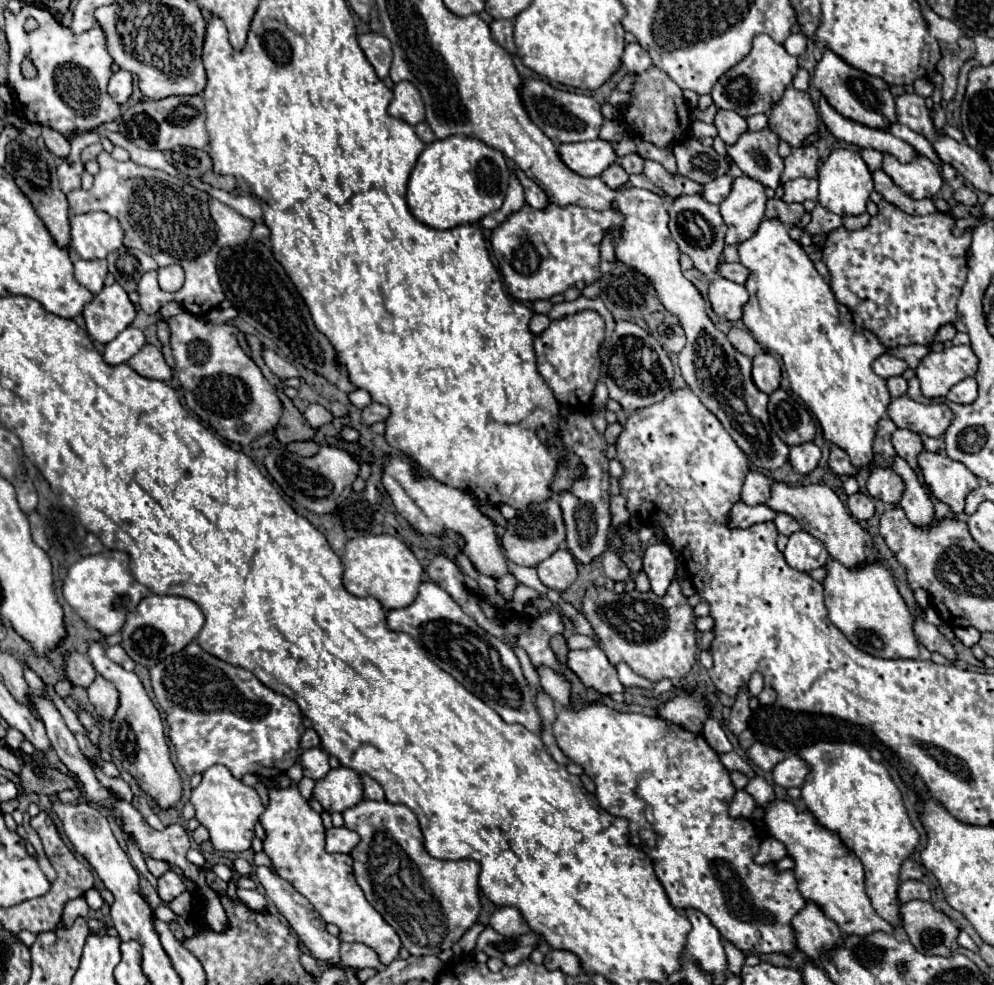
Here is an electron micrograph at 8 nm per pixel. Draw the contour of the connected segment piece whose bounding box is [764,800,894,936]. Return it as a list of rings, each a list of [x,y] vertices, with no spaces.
[[[774,800],[766,808],[764,822],[770,834],[780,840],[786,846],[788,854],[794,858],[794,876],[798,880],[800,894],[808,902],[814,902],[832,922],[836,922],[844,936],[870,936],[874,932],[894,934],[892,924],[874,912],[868,894],[864,892],[864,868],[860,860],[848,846],[844,846],[834,830],[824,828],[810,812],[798,812],[792,802],[784,800]]]

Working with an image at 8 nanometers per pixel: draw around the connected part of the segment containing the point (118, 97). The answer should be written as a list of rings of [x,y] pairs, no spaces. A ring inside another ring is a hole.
[[[118,70],[112,74],[110,82],[108,82],[108,94],[118,102],[118,104],[126,104],[130,94],[132,94],[132,74],[126,70]]]

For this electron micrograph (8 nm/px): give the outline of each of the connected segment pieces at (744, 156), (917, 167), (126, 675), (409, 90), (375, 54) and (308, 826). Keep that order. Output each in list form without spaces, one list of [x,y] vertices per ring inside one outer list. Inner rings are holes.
[[[764,128],[760,132],[748,130],[736,144],[728,148],[728,154],[744,174],[776,190],[780,186],[780,174],[784,170],[784,160],[778,154],[778,142],[780,138],[770,128]]]
[[[884,156],[882,170],[902,192],[914,200],[932,198],[944,184],[938,168],[926,156],[918,156],[912,164],[900,164],[894,156]]]
[[[92,642],[86,652],[88,660],[92,662],[94,670],[106,678],[110,684],[116,686],[120,694],[120,702],[116,708],[114,718],[110,720],[110,754],[136,778],[140,788],[150,794],[162,808],[170,808],[180,800],[182,786],[180,776],[170,760],[170,750],[164,738],[164,726],[160,720],[160,714],[152,700],[148,698],[142,682],[134,672],[126,672],[124,668],[112,664],[108,660],[104,646],[100,642]]]
[[[408,82],[396,84],[394,98],[388,106],[388,114],[408,122],[410,126],[424,122],[424,104],[422,104],[420,92],[416,92],[416,88],[412,88],[412,84]]]
[[[366,32],[358,36],[358,44],[368,62],[374,66],[378,78],[386,78],[392,62],[392,48],[388,44],[388,38],[378,32]]]
[[[276,780],[266,782],[268,806],[260,816],[266,838],[262,840],[264,852],[274,864],[276,872],[288,880],[324,922],[340,928],[340,942],[360,942],[372,948],[382,964],[390,964],[398,958],[400,938],[394,928],[364,900],[360,886],[352,876],[352,858],[348,854],[328,854],[324,850],[324,826],[320,814],[316,814],[302,798],[296,786],[278,786]]]

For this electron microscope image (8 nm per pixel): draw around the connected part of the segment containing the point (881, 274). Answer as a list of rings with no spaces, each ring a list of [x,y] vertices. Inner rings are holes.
[[[882,200],[878,208],[878,216],[874,216],[866,228],[854,232],[838,228],[828,234],[822,260],[832,276],[832,292],[836,300],[852,312],[854,322],[860,328],[876,334],[884,346],[928,346],[940,326],[956,322],[956,302],[968,272],[968,244],[972,240],[970,230],[964,236],[954,236],[954,222],[942,212],[928,216],[910,216],[886,200]]]

